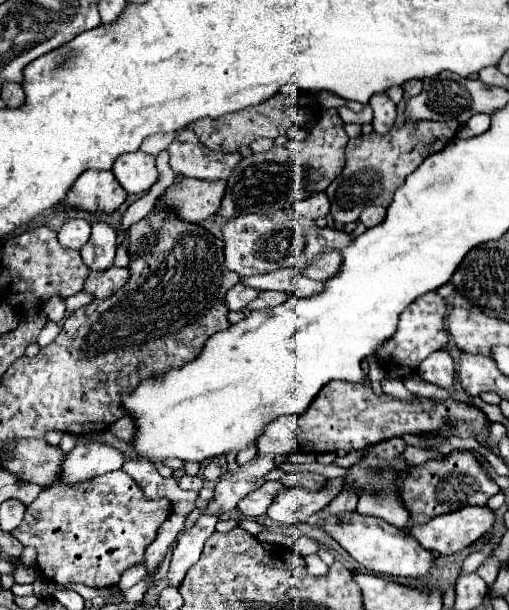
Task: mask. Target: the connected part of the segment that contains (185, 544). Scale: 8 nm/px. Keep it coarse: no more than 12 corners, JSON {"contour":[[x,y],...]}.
{"contour":[[204,515],[174,549],[166,575],[178,587],[200,559],[204,541],[214,533],[218,517]]}

